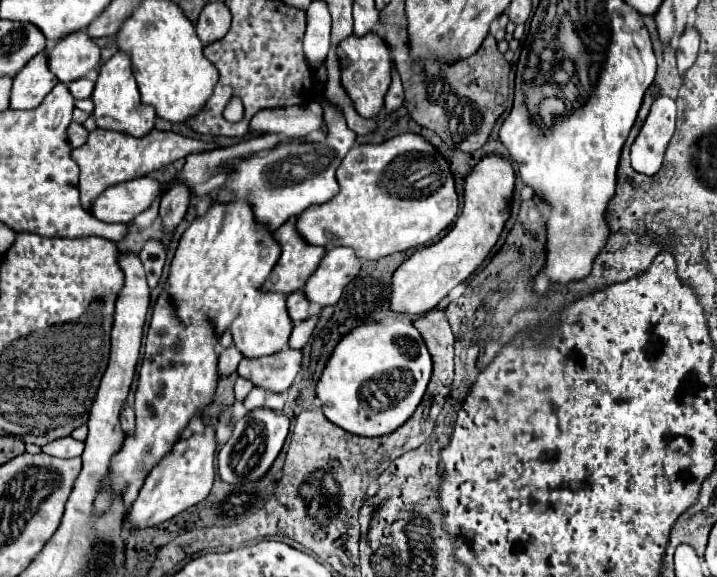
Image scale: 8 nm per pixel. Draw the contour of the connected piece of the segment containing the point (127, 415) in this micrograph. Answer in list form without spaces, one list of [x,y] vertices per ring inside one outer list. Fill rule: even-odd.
[[[125,406],[123,412],[121,412],[121,426],[123,426],[123,432],[127,436],[131,436],[131,432],[135,430],[135,414],[133,414],[133,410],[129,406]]]

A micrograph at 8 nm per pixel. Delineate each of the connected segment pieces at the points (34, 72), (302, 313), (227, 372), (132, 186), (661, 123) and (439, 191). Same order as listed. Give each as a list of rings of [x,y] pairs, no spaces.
[[[43,52],[41,56],[35,56],[23,68],[23,72],[19,72],[15,76],[13,88],[11,88],[9,108],[11,110],[33,110],[33,108],[37,108],[43,102],[43,98],[53,90],[55,84],[57,84],[55,74],[49,72],[45,52]]]
[[[303,292],[289,294],[289,298],[287,298],[287,314],[291,316],[293,324],[307,320],[309,308],[311,308],[311,304],[307,304],[307,298],[303,296]]]
[[[233,346],[227,348],[227,350],[223,350],[223,354],[219,356],[219,364],[217,364],[217,368],[219,368],[219,378],[231,376],[231,374],[237,370],[241,358],[243,358],[243,356],[241,356],[239,350],[233,348]]]
[[[135,178],[107,188],[89,208],[89,214],[101,222],[131,222],[147,210],[159,196],[161,184],[153,178]]]
[[[659,96],[631,146],[631,166],[639,174],[655,176],[663,164],[665,148],[675,132],[675,100]]]
[[[401,134],[381,144],[353,146],[337,168],[339,194],[297,216],[299,236],[325,250],[349,246],[361,260],[379,260],[431,242],[459,212],[447,160],[421,136]]]

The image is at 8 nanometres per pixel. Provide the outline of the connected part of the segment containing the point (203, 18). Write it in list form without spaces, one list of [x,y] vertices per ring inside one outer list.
[[[209,2],[197,20],[197,36],[203,44],[221,40],[231,24],[231,12],[223,2]]]

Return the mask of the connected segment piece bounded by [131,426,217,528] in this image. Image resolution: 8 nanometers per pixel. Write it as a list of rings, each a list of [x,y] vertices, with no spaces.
[[[205,426],[203,434],[191,434],[189,438],[181,438],[175,446],[173,452],[167,454],[147,476],[135,504],[131,510],[131,524],[145,528],[145,526],[157,526],[183,510],[199,504],[201,500],[207,498],[211,484],[213,484],[213,460],[215,460],[215,450],[217,450],[217,440],[215,440],[215,430],[213,426]]]

